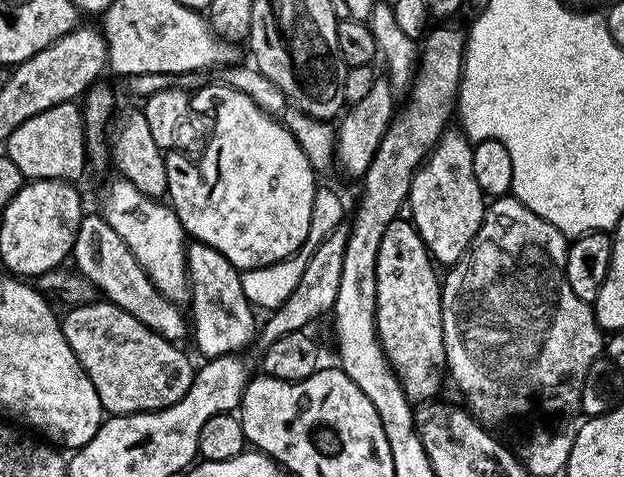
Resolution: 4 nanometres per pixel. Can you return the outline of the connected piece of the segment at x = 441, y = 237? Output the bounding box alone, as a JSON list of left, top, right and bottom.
[406,131,485,267]

